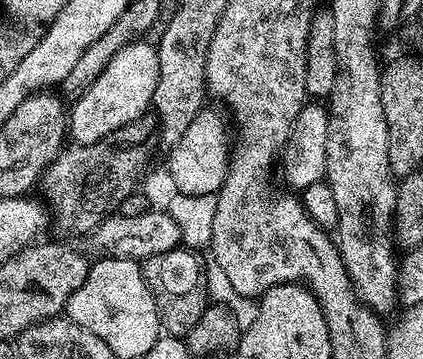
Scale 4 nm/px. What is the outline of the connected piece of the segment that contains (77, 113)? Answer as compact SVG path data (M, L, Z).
M147 41L125 45L105 65L105 73L85 89L85 93L74 100L69 107L69 135L76 143L92 143L101 141L101 137L109 137L113 129L121 129L121 125L129 125L137 117L148 114L155 102L157 77L159 76L159 53Z

